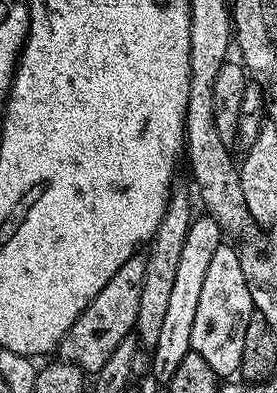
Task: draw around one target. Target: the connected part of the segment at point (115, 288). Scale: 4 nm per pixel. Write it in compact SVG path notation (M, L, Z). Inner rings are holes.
M136 254L105 282L101 294L85 306L85 310L73 322L73 326L65 334L65 338L59 343L57 352L64 361L71 361L77 367L81 368L84 373L94 374L100 372L109 362L109 354L121 346L121 342L126 336L135 332L135 318L133 315L133 306L138 305L141 286L145 278L146 259L142 255Z

